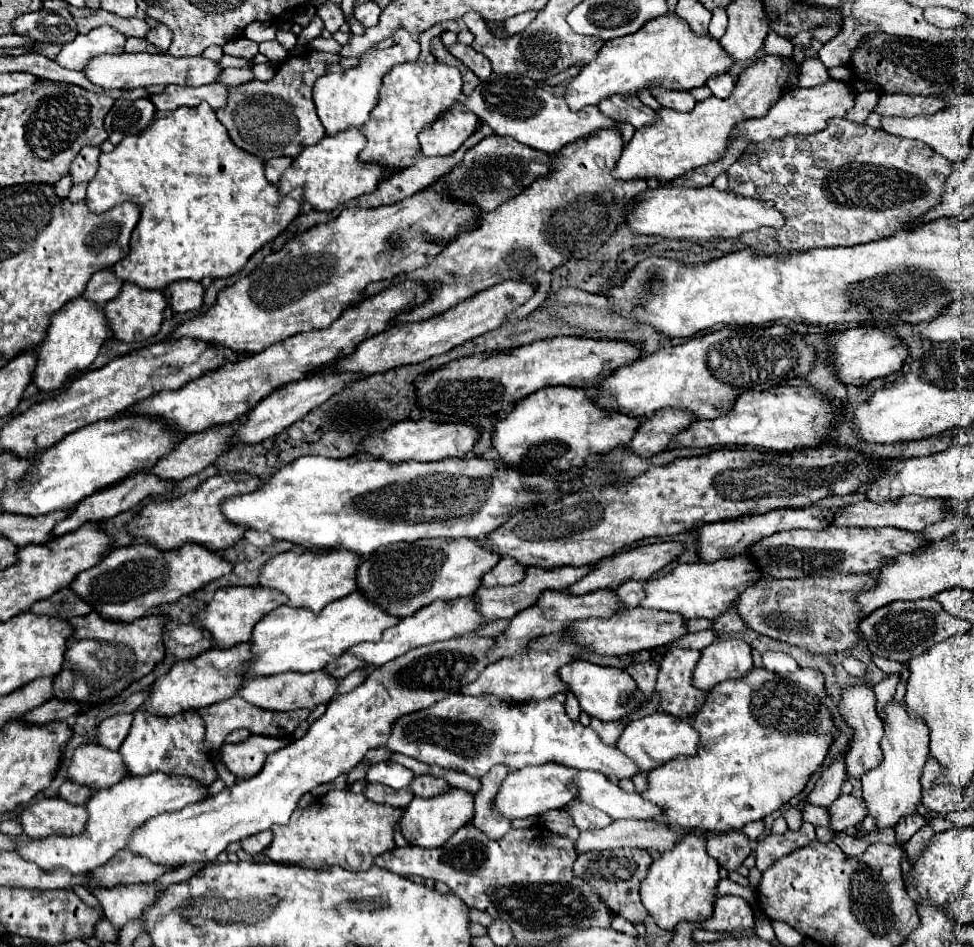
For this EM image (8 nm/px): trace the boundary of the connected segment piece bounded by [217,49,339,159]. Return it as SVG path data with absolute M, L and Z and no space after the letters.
M309 49L299 57L289 57L283 61L271 81L253 79L249 83L233 87L227 107L217 111L217 117L227 127L233 143L253 155L271 159L283 155L297 157L303 147L321 141L327 133L313 107L311 89L315 81L325 75L327 65L337 61L339 55Z

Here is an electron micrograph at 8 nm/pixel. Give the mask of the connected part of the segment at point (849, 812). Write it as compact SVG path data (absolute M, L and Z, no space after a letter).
M841 795L829 807L829 815L831 815L831 829L845 831L847 827L861 823L867 817L867 805L863 799L857 799L853 795Z

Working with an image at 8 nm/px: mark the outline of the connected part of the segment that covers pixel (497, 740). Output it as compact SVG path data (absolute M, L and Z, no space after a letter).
M453 693L427 709L399 717L391 727L389 743L385 747L429 765L469 773L477 779L497 763L509 765L511 771L527 765L559 763L573 769L601 771L603 775L615 775L617 779L641 773L639 769L633 769L633 761L627 761L623 753L605 745L591 727L571 721L565 707L555 699L505 705L505 701L487 703L481 701L481 697L461 697L461 693Z

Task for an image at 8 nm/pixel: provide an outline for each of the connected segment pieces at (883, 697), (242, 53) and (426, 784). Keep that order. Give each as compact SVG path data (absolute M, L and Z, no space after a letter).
M891 673L891 675L887 675L883 681L879 681L879 683L873 687L875 697L877 697L877 709L881 709L881 705L885 705L885 701L895 695L897 681L899 681L897 673Z
M236 39L228 42L223 47L224 54L233 55L233 57L245 57L245 59L253 59L259 53L259 43L251 41L251 39Z
M421 775L413 781L411 785L413 793L419 795L419 797L425 797L425 799L431 799L431 797L437 797L437 795L443 795L451 789L451 785L445 781L445 779L437 779L437 777L429 777L429 775Z

